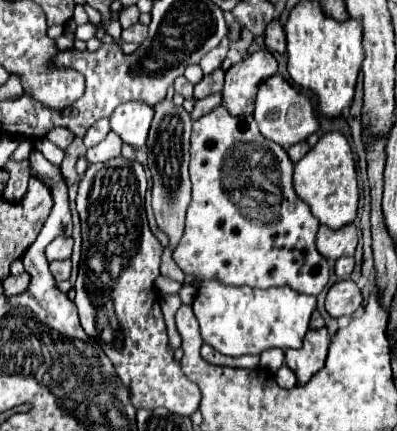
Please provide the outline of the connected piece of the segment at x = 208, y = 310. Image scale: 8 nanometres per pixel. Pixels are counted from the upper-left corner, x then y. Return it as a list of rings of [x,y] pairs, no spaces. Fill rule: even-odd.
[[[214,279],[190,281],[190,285],[196,285],[198,289],[192,309],[200,323],[204,343],[208,343],[210,347],[214,347],[224,355],[234,357],[260,355],[262,351],[273,347],[300,349],[304,335],[308,331],[310,315],[316,309],[314,295],[304,295],[290,287],[270,287],[270,289],[228,287]]]

